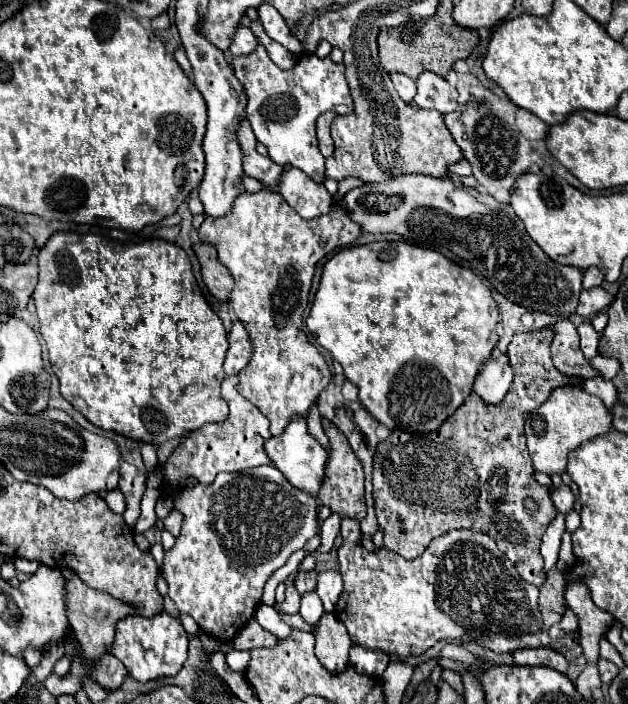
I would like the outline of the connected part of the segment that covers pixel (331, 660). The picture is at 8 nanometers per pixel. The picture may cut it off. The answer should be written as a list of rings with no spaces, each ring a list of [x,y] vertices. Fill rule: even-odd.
[[[323,613],[317,623],[315,655],[329,673],[341,673],[349,663],[349,649],[353,645],[345,625],[333,615]]]

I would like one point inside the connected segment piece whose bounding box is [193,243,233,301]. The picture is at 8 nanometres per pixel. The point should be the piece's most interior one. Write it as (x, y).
(217, 279)

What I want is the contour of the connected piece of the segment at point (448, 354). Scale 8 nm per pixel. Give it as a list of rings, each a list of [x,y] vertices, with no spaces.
[[[377,241],[377,243],[367,243],[367,245],[355,245],[355,247],[347,247],[341,249],[339,253],[335,253],[325,265],[323,265],[323,277],[321,277],[321,285],[319,291],[313,299],[313,307],[311,313],[307,317],[307,329],[313,335],[313,339],[327,349],[335,361],[341,363],[345,377],[357,385],[359,389],[359,401],[361,405],[387,429],[403,429],[409,433],[429,433],[441,427],[441,423],[453,415],[453,411],[465,401],[465,397],[469,397],[471,393],[471,383],[479,371],[479,365],[491,355],[495,343],[497,343],[497,325],[499,317],[497,317],[497,303],[491,297],[489,287],[485,287],[481,283],[481,279],[473,273],[467,271],[463,267],[459,267],[457,263],[453,263],[451,259],[447,259],[445,255],[431,251],[431,249],[423,249],[423,247],[415,247],[409,243],[401,243],[401,241]]]

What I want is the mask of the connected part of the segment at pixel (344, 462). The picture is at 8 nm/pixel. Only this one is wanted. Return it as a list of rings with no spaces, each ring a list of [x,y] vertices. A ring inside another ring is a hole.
[[[321,417],[323,421],[323,429],[329,437],[329,461],[325,467],[325,477],[321,481],[321,489],[319,489],[319,501],[329,507],[333,513],[339,513],[341,517],[351,517],[361,521],[365,517],[365,497],[363,497],[363,469],[359,465],[359,459],[355,457],[355,453],[351,453],[351,447],[347,445],[347,439],[343,437],[343,433],[339,433],[339,429],[335,429],[335,425],[331,425],[325,417]]]

